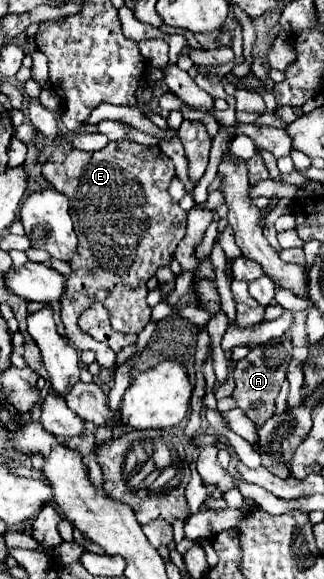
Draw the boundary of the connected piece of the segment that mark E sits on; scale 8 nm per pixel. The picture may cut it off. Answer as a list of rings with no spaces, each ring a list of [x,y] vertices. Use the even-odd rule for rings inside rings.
[[[109,142],[103,150],[81,152],[81,150],[55,150],[43,164],[43,176],[55,186],[57,192],[69,198],[71,218],[75,234],[79,238],[77,254],[71,258],[73,274],[67,278],[67,294],[63,294],[61,314],[81,314],[95,302],[103,304],[111,316],[111,328],[117,332],[139,334],[135,326],[135,314],[151,314],[151,306],[145,302],[147,280],[157,272],[159,266],[171,262],[177,244],[185,236],[187,214],[181,206],[175,206],[167,198],[169,172],[175,172],[173,162],[159,150],[137,142]]]

